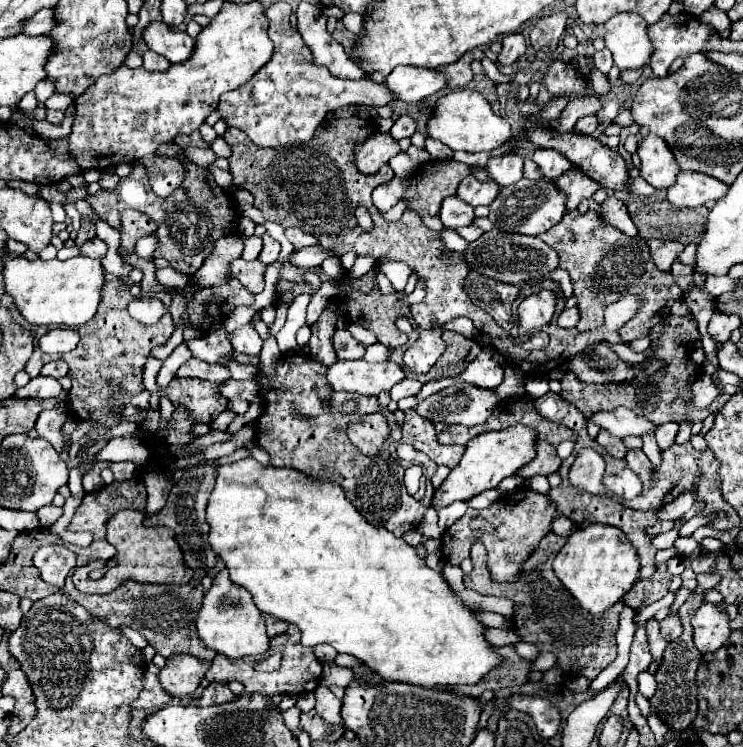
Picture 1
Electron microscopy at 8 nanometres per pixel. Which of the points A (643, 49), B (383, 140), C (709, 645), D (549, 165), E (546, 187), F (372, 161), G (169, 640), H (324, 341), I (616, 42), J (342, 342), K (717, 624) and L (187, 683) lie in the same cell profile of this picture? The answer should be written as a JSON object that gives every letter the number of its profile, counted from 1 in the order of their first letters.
{"A":1,"B":2,"C":3,"D":4,"E":5,"F":2,"G":6,"H":7,"I":1,"J":8,"K":3,"L":9}

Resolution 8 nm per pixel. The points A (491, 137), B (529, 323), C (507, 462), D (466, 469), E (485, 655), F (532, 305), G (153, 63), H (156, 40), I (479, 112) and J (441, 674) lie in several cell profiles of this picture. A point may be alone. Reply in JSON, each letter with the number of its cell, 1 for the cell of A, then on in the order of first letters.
{"A":1,"B":2,"C":3,"D":3,"E":4,"F":2,"G":5,"H":6,"I":1,"J":4}

